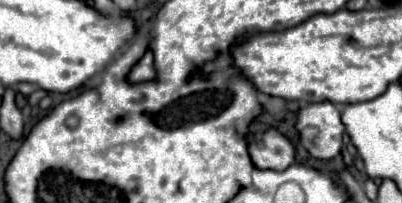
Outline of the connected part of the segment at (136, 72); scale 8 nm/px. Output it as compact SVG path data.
M145 52L145 56L133 66L133 70L129 72L129 80L131 82L145 82L145 80L153 80L155 78L155 68L153 68L153 54Z

